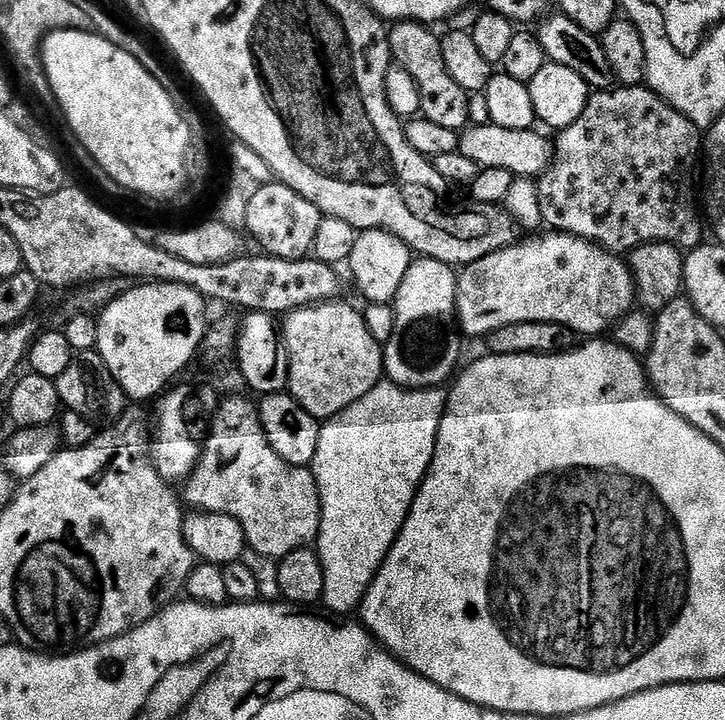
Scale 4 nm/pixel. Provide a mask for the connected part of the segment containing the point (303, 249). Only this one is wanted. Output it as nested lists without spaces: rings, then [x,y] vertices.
[[[279,182],[262,184],[255,190],[247,197],[245,229],[260,243],[259,251],[279,260],[305,259],[313,251],[322,219],[318,206]]]

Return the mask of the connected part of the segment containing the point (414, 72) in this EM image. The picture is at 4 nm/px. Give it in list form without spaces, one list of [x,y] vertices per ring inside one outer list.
[[[405,20],[395,23],[388,33],[390,50],[395,67],[406,70],[410,78],[414,80],[414,86],[418,86],[418,98],[420,99],[420,116],[434,122],[437,126],[446,130],[459,133],[469,127],[468,97],[446,70],[446,62],[442,59],[442,46],[440,36],[429,25],[419,24],[417,20]]]

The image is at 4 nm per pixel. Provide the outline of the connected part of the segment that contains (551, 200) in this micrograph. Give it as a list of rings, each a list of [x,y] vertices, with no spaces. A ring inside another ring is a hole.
[[[620,86],[615,90],[597,91],[589,95],[586,110],[582,110],[582,118],[578,118],[578,122],[574,122],[569,128],[559,129],[557,136],[560,137],[554,140],[554,159],[548,171],[539,177],[538,187],[543,223],[549,229],[566,232],[570,236],[577,236],[592,244],[599,244],[600,247],[613,254],[631,254],[644,244],[653,242],[679,246],[684,250],[700,247],[705,236],[704,228],[700,225],[700,212],[696,209],[696,167],[700,164],[700,140],[696,135],[698,135],[696,125],[679,112],[675,112],[666,101],[661,100],[647,86]]]

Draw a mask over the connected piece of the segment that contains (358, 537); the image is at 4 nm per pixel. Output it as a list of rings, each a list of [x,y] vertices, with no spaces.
[[[381,382],[366,398],[358,398],[354,406],[342,410],[321,427],[318,454],[314,454],[310,471],[320,491],[320,537],[315,547],[324,571],[323,607],[332,612],[355,613],[363,604],[364,595],[386,554],[390,554],[434,458],[438,426],[446,405],[448,392],[443,387],[400,388],[391,382]]]

